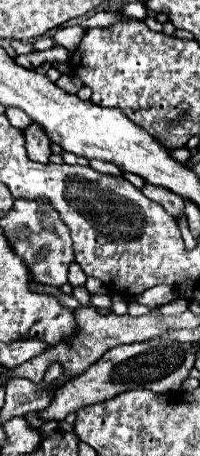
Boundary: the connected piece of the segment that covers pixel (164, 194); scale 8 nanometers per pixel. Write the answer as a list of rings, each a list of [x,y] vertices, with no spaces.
[[[144,183],[144,195],[150,197],[152,201],[160,203],[162,207],[166,207],[166,211],[170,211],[174,217],[184,213],[184,201],[182,197],[178,197],[174,191],[170,191],[168,187],[160,187],[160,185],[152,185],[152,183]]]

